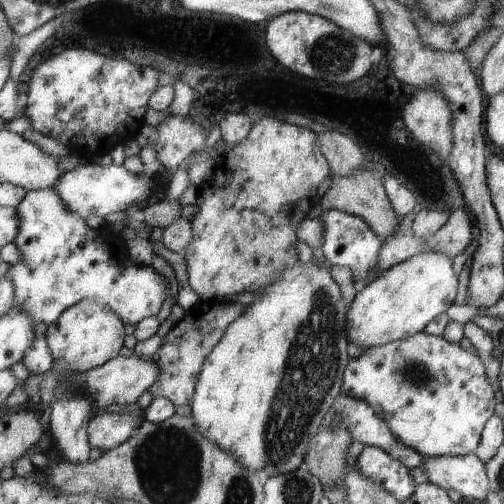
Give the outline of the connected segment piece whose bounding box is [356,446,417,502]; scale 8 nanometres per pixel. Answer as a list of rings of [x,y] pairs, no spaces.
[[[365,446],[357,458],[357,468],[362,476],[372,479],[400,502],[410,498],[417,485],[410,477],[410,470],[385,450]]]

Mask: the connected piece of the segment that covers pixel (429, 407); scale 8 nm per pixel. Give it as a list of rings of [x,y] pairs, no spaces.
[[[424,331],[350,357],[341,394],[369,403],[403,445],[426,459],[473,453],[496,406],[482,360],[460,344]]]

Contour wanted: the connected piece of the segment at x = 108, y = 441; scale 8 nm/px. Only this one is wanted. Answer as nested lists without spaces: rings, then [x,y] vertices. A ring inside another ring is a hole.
[[[129,410],[124,414],[96,412],[88,426],[90,446],[100,448],[101,452],[116,449],[133,435],[142,422],[142,413],[136,415]]]

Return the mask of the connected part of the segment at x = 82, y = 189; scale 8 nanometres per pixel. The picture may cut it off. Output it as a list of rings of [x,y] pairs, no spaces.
[[[89,161],[82,166],[76,166],[73,170],[63,172],[53,189],[57,191],[68,209],[80,218],[89,215],[104,217],[110,212],[126,211],[130,205],[138,205],[138,202],[146,199],[154,181],[154,178],[150,178],[151,180],[148,180],[144,174],[132,174],[123,166],[114,164],[102,166]]]

